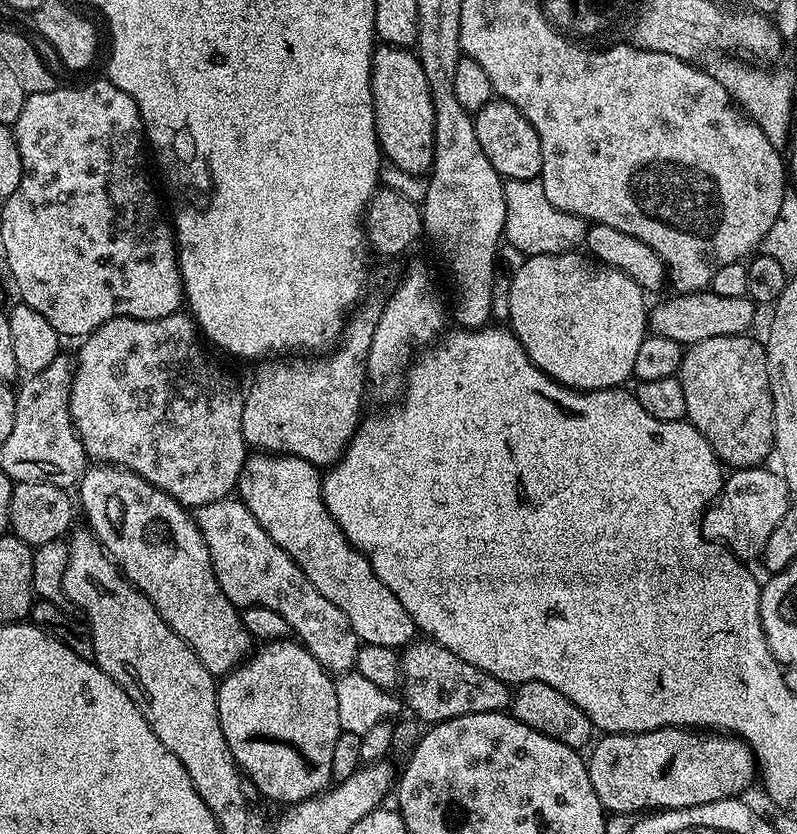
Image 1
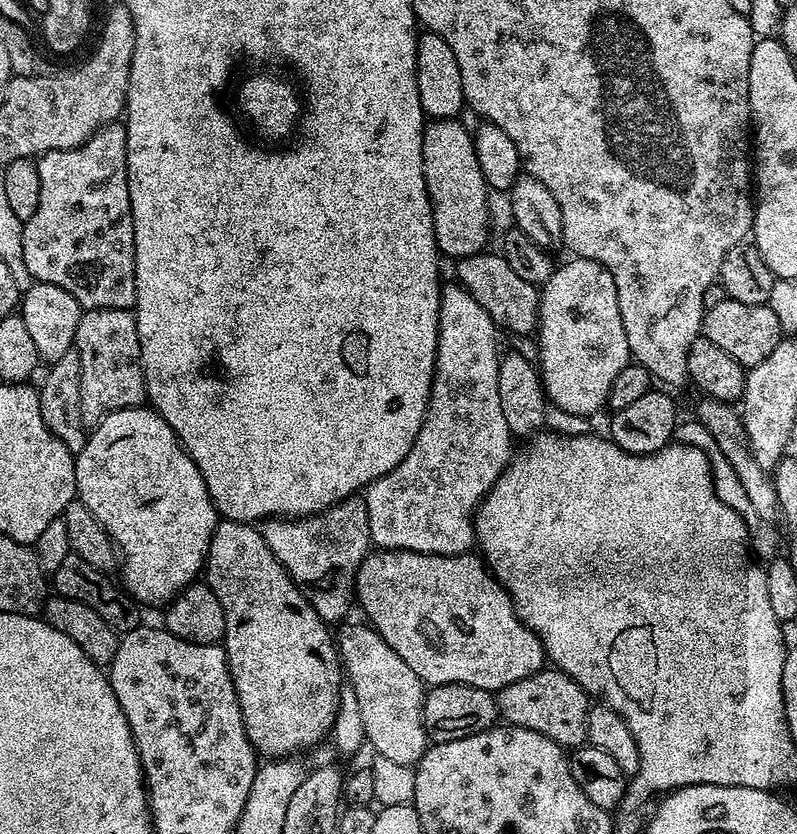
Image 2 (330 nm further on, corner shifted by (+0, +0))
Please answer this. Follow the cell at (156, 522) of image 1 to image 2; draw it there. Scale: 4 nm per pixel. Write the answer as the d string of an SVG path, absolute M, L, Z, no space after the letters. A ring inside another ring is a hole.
M141 406L138 408L123 408L117 412L110 412L103 416L100 425L94 428L88 436L86 446L82 446L80 452L75 453L76 458L76 494L77 497L88 507L90 514L98 518L98 522L108 531L113 544L118 549L118 556L122 563L119 565L119 579L122 581L122 587L133 600L141 605L160 604L167 605L175 598L178 593L187 588L201 575L202 569L207 558L208 547L210 546L211 536L214 534L215 526L218 521L218 513L210 494L206 490L206 482L198 470L198 466L190 458L190 454L180 444L180 439L170 430L170 426L163 418L156 413L156 409L151 406Z

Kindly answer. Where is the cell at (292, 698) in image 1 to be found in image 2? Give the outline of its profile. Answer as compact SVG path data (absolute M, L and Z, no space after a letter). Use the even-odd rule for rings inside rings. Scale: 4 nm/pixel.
M223 518L217 521L202 569L202 580L214 590L226 614L222 647L238 694L242 722L253 748L261 757L283 758L303 753L303 748L314 747L323 736L325 739L331 733L340 705L342 665L337 641L333 633L332 636L328 633L331 632L329 625L274 558L261 529L253 523Z

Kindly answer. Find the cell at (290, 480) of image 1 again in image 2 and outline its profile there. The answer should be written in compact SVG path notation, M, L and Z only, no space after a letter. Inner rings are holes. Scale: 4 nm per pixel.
M393 548L369 551L356 571L355 599L358 608L360 604L368 615L367 623L425 685L465 684L495 694L510 686L510 682L518 682L518 678L545 667L542 642L518 618L512 595L488 571L479 555L435 556Z

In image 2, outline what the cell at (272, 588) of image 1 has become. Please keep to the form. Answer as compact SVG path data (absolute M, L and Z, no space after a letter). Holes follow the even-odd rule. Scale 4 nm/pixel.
M367 623L339 625L338 651L340 663L347 681L358 698L358 710L362 712L362 726L367 747L390 762L415 766L430 747L430 741L422 722L422 706L426 685L423 680L386 646L386 642Z

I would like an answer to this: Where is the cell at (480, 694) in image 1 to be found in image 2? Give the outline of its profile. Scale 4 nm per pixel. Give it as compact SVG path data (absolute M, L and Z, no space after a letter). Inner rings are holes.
M545 666L539 672L530 674L526 678L518 678L518 682L510 682L510 686L495 693L495 698L496 711L499 719L505 725L534 730L534 734L542 734L546 738L550 738L565 750L581 747L588 739L590 697L582 690L582 686L578 686L578 682L574 682L574 678L560 672L555 666Z

